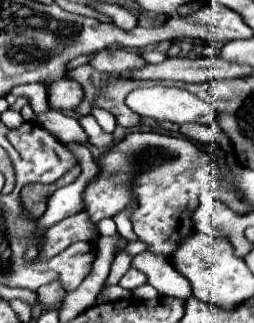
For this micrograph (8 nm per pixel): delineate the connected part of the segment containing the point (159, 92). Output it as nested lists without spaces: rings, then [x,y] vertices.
[[[165,86],[139,88],[127,96],[127,106],[139,116],[151,116],[175,124],[185,122],[195,122],[203,126],[217,124],[215,120],[217,112],[207,102],[181,88]]]

